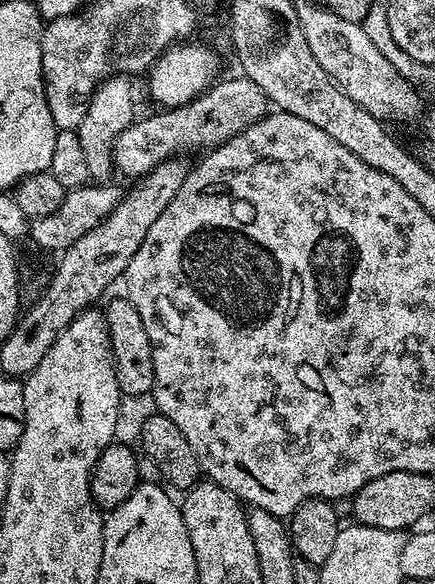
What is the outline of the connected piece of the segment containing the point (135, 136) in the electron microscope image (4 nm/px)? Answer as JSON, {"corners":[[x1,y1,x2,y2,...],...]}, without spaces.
{"corners":[[244,74,236,75,230,80,218,79,207,91,200,92,191,102,181,104,178,108,157,110,154,116,134,119,133,124,127,126,119,138,115,138,114,169,125,176,140,178,165,160,189,154,185,152,200,153,202,150,218,148,247,126,262,120,270,107,268,98]]}

